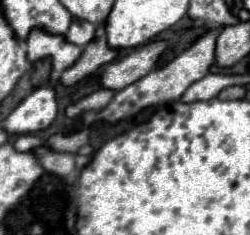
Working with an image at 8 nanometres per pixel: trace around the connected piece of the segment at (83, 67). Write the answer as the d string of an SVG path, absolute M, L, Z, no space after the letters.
M98 25L96 37L82 49L80 59L62 73L60 83L66 87L76 85L80 79L96 73L102 65L112 63L114 57L116 57L116 51L108 47L108 41L104 41L104 25Z

